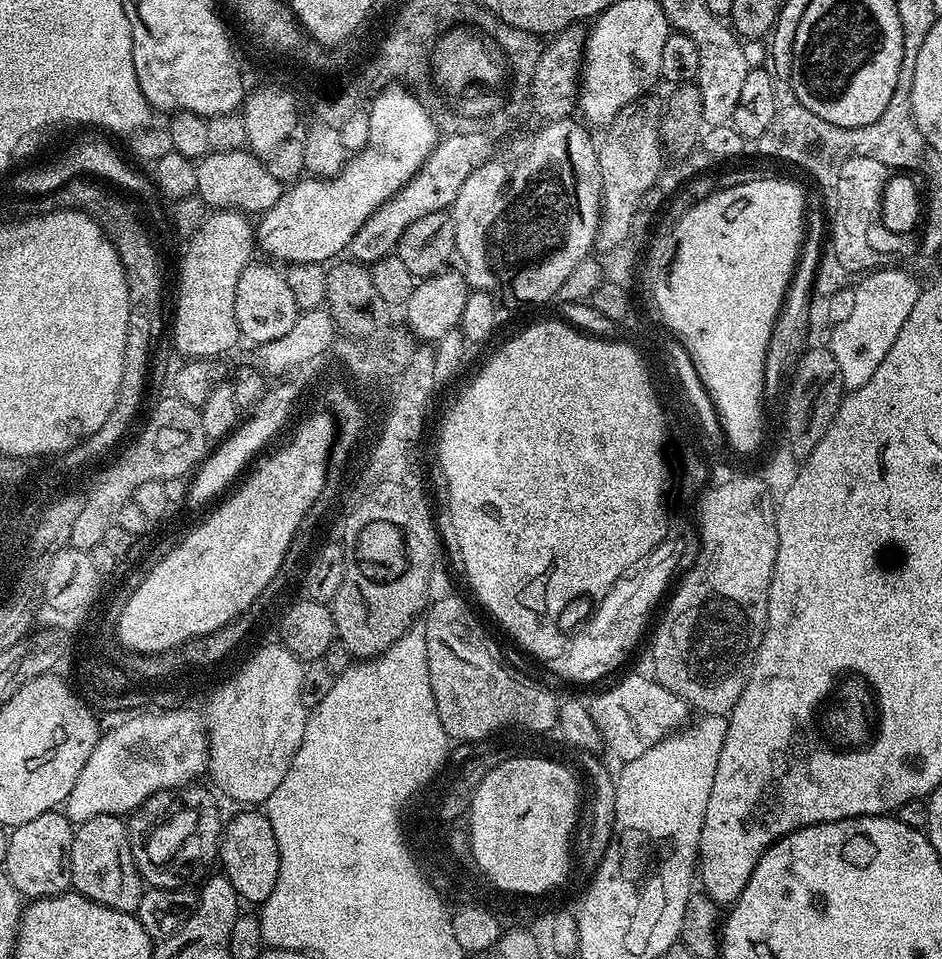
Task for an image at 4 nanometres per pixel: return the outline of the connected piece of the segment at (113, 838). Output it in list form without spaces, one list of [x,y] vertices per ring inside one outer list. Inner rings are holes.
[[[95,816],[83,821],[72,834],[70,866],[72,867],[72,888],[81,896],[90,898],[102,906],[110,906],[114,910],[135,913],[146,885],[136,869],[136,863],[132,857],[132,844],[128,841],[128,825],[121,817]]]

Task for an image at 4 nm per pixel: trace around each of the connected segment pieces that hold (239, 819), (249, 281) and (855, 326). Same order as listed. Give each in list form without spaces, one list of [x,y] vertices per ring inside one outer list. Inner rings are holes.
[[[240,810],[232,821],[222,828],[218,849],[219,867],[224,867],[223,879],[232,884],[232,891],[241,901],[249,900],[255,906],[262,906],[278,882],[278,842],[274,842],[274,830],[267,815],[260,810]]]
[[[249,262],[238,278],[238,286],[234,290],[234,314],[240,327],[241,337],[245,341],[253,340],[253,345],[259,346],[266,342],[274,342],[274,338],[282,338],[282,334],[294,326],[298,309],[294,293],[287,285],[283,271],[279,272],[271,263],[256,264]]]
[[[873,269],[863,275],[854,288],[853,313],[832,329],[828,349],[838,363],[843,387],[849,391],[862,387],[873,377],[920,297],[921,285],[918,286],[914,277],[898,269]]]

